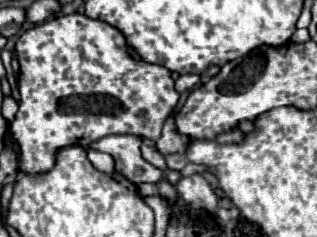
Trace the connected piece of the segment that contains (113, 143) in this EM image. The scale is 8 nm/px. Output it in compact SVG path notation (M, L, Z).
M105 136L91 144L93 150L111 154L115 160L115 170L133 184L156 183L163 177L163 171L143 160L139 146L139 136Z

